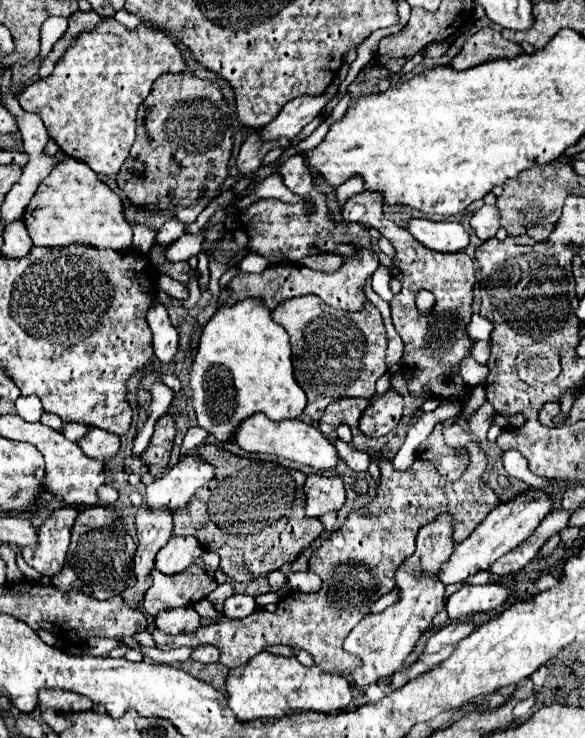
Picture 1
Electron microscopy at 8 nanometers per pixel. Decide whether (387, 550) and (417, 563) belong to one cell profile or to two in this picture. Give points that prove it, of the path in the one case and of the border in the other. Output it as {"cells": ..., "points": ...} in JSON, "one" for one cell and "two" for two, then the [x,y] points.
{"cells":"two","points":[[396,589],[397,571],[415,553],[417,535],[425,525],[436,521],[437,517],[441,515],[451,514],[454,519],[452,538],[456,544]]}

